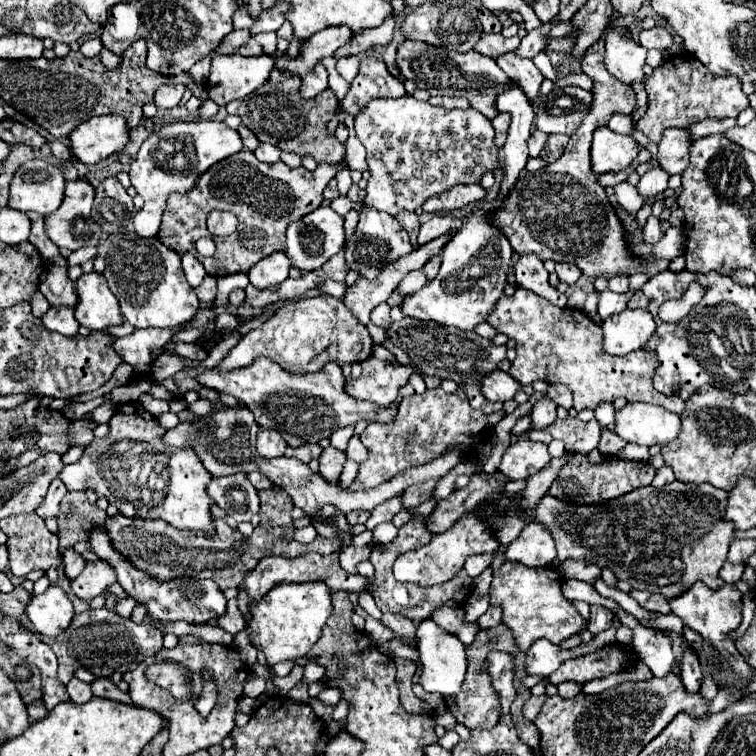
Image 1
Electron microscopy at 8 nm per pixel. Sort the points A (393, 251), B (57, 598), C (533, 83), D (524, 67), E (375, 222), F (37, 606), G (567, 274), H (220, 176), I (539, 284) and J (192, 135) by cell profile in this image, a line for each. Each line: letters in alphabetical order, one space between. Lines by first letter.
A E
B F
C D
G
H
I
J

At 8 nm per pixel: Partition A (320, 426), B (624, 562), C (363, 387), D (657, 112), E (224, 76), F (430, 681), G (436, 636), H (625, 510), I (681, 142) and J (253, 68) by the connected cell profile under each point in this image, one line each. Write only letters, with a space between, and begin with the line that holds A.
A
B H
C
D
E J
F G
I

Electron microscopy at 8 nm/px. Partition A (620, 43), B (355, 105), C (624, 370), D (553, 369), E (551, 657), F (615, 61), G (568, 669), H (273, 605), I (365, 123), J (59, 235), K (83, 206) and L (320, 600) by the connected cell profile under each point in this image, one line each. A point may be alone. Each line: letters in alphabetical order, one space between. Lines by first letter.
A F
B
C D
E
G
H L
I
J K

